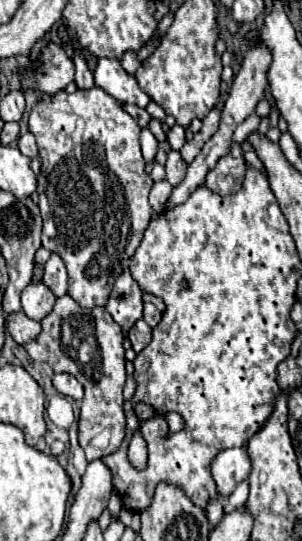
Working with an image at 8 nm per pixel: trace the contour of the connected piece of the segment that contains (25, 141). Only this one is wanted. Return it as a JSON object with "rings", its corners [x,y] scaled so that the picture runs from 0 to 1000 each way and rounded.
{"rings":[[[83,244],[63,251],[63,277],[96,292],[123,288],[123,262],[116,262],[116,251],[103,244]]]}

